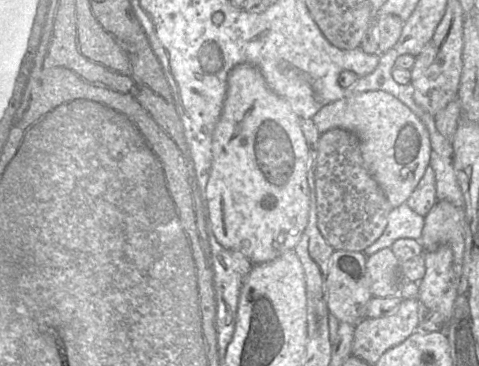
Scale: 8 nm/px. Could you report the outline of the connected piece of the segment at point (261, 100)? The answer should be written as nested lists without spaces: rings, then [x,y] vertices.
[[[242,63],[230,71],[223,109],[213,132],[205,211],[218,242],[240,252],[253,265],[294,250],[308,224],[309,152],[300,120],[289,102],[267,85],[256,66]]]

